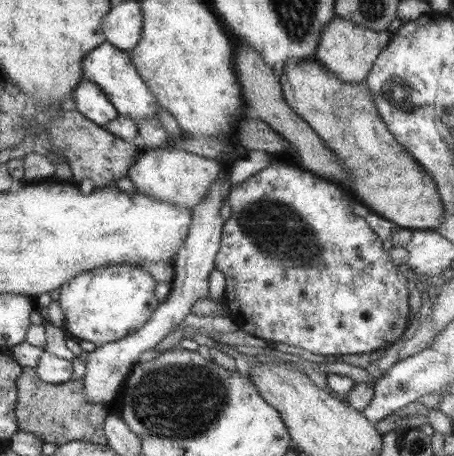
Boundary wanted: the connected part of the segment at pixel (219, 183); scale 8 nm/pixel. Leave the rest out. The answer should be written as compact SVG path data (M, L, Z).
M221 174L221 177L209 186L203 199L192 207L192 222L187 237L172 262L174 276L170 282L170 292L167 299L157 306L149 322L133 334L121 340L97 346L95 351L86 354L87 364L85 377L82 380L87 403L107 405L120 397L124 383L138 362L139 356L147 350L154 349L168 334L177 329L185 316L191 313L196 301L209 297L209 274L213 271L220 248L222 229L226 225L226 220L222 218L221 206L228 201L228 195L233 186L230 175Z

